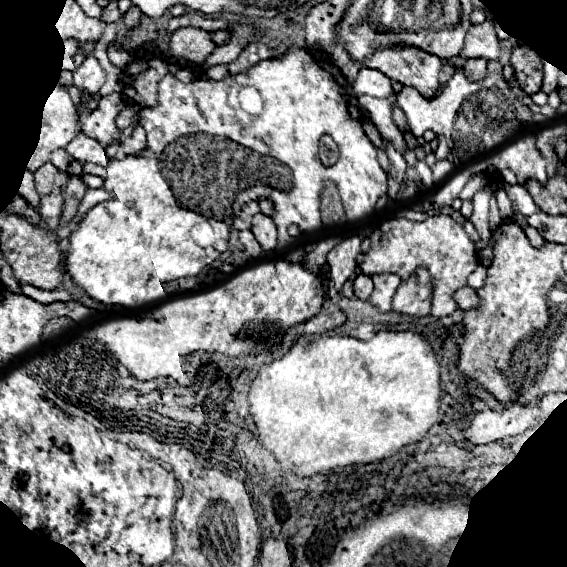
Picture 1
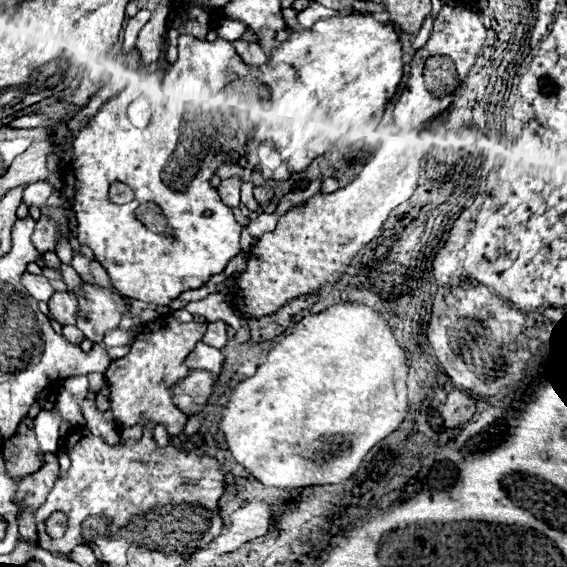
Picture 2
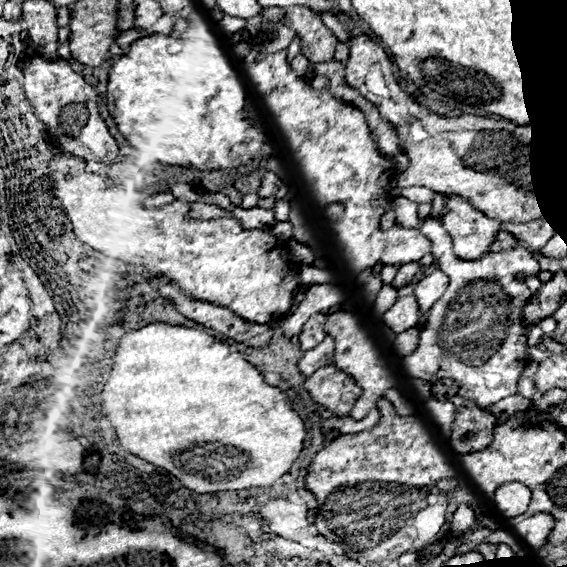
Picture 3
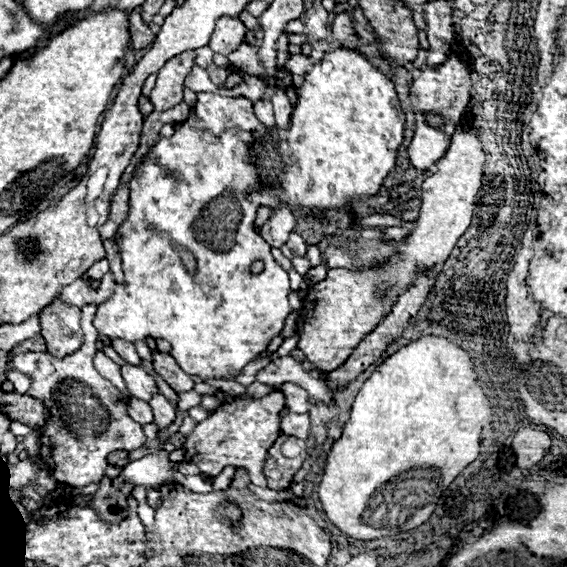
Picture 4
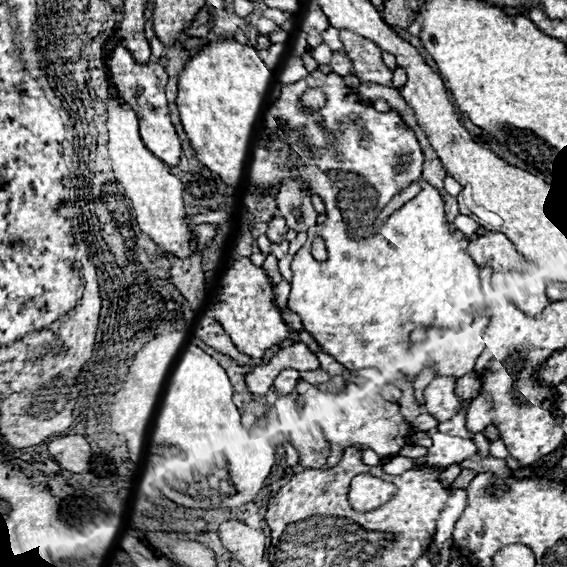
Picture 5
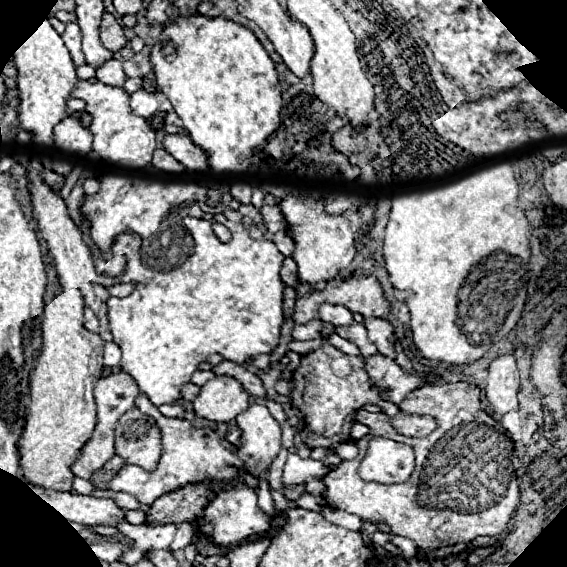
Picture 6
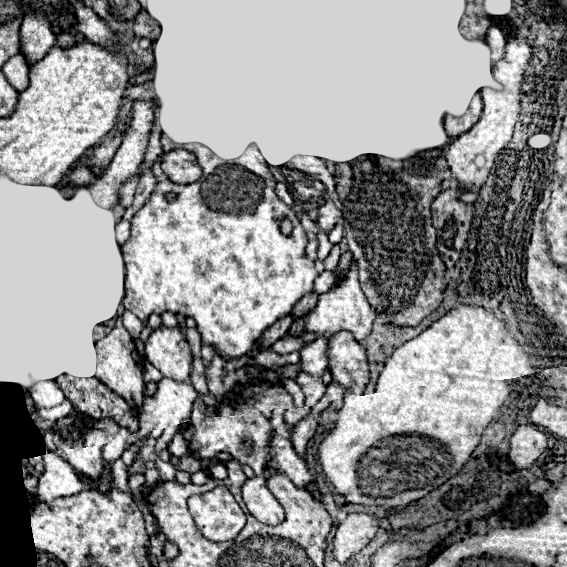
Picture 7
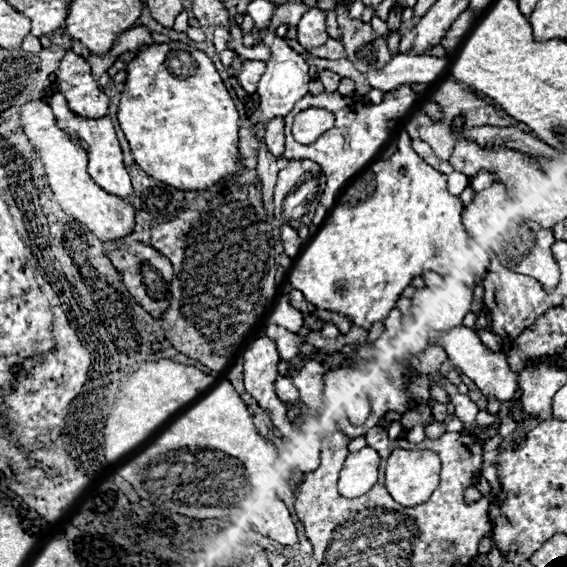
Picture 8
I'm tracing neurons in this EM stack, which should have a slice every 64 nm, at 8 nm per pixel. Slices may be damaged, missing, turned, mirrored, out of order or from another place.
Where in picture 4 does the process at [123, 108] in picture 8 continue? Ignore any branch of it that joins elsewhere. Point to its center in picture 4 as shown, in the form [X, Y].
[347, 119]

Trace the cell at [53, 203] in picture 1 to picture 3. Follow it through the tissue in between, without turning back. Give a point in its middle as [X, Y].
[149, 11]

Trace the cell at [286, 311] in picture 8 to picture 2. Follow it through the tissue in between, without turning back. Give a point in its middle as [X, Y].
[307, 246]

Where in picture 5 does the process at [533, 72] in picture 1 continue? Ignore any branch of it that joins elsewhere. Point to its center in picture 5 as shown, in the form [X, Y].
[561, 365]

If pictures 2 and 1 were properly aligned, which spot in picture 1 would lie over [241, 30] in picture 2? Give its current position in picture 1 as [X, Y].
[127, 124]

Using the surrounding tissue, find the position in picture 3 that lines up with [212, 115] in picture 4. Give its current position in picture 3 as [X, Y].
[270, 80]

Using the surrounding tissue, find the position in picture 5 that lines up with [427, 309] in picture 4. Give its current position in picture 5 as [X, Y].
[186, 306]

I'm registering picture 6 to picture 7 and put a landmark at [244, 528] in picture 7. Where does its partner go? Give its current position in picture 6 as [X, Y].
[419, 454]

